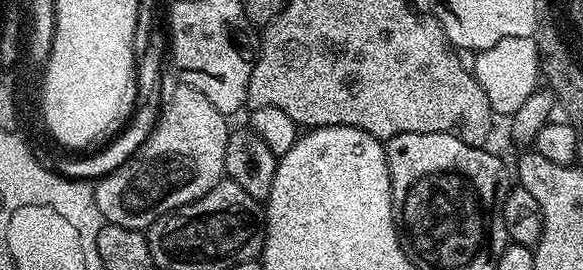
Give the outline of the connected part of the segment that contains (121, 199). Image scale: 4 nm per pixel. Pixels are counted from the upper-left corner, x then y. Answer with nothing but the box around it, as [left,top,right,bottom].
[93,85,231,229]

